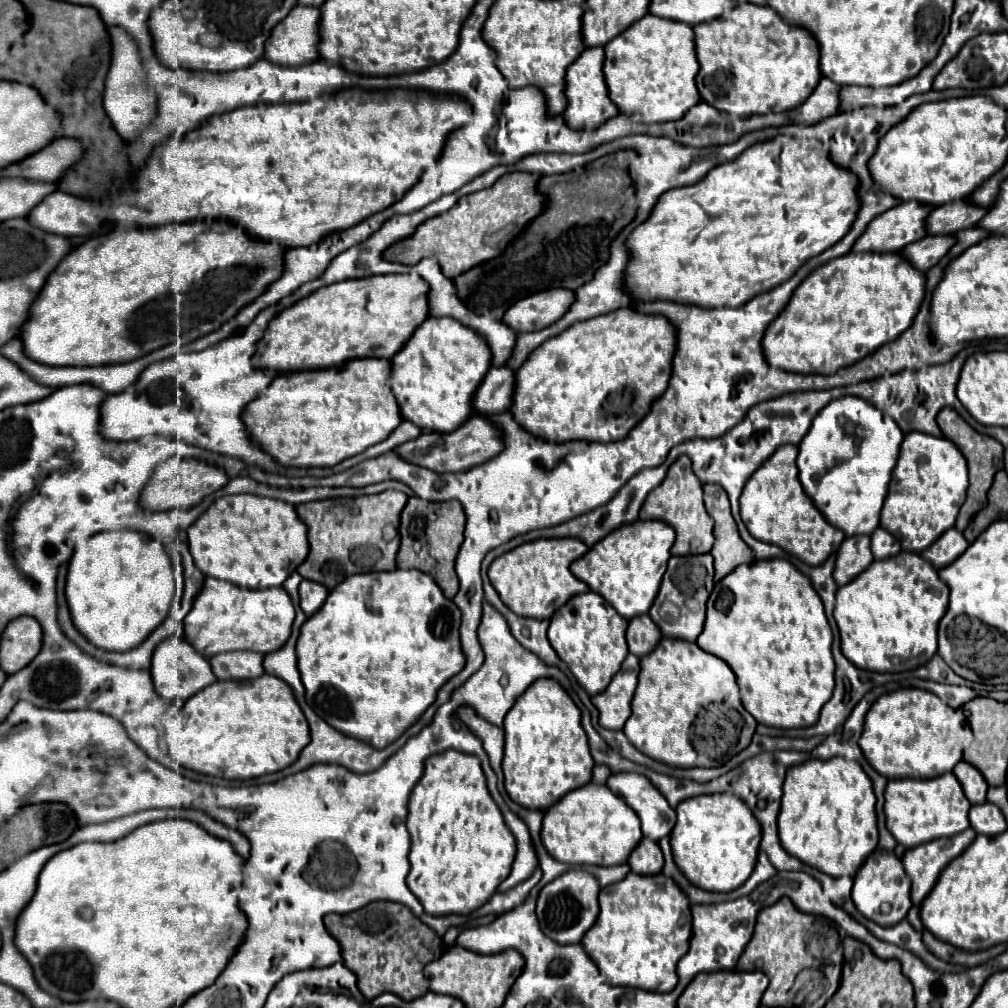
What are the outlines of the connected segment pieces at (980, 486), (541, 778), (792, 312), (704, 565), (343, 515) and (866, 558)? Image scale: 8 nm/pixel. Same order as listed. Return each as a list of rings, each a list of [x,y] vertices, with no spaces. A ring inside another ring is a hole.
[[[943,407],[937,415],[937,423],[943,431],[943,435],[951,441],[955,441],[955,445],[959,447],[959,451],[967,457],[967,463],[969,463],[969,489],[967,489],[967,499],[965,503],[961,505],[961,511],[959,511],[959,517],[957,517],[957,523],[955,523],[955,529],[963,531],[967,527],[967,523],[975,517],[975,513],[979,513],[979,509],[983,509],[987,505],[987,491],[993,483],[993,477],[999,469],[1003,469],[1003,445],[989,437],[989,435],[983,435],[983,433],[977,433],[963,417],[959,417],[955,413],[955,409],[951,407]]]
[[[551,677],[537,679],[505,715],[505,789],[509,797],[531,809],[547,809],[567,791],[589,783],[593,757],[587,733],[581,727],[581,711],[569,693]]]
[[[847,253],[817,267],[793,293],[783,313],[769,325],[763,337],[765,357],[771,365],[793,373],[827,375],[841,367],[849,367],[877,351],[881,345],[895,341],[907,331],[919,313],[925,297],[925,273],[915,269],[899,253]]]
[[[711,553],[683,555],[683,557],[669,559],[659,595],[655,597],[653,607],[649,609],[651,619],[657,621],[657,625],[665,637],[679,637],[685,641],[695,641],[699,637],[699,633],[703,631],[703,623],[705,623],[707,597],[711,595],[711,591],[715,587],[713,575],[715,575],[715,569],[713,569]],[[693,599],[697,601],[695,609],[689,605],[689,603],[693,603]]]
[[[383,491],[363,497],[335,497],[297,505],[297,513],[309,527],[309,555],[297,567],[297,573],[309,581],[317,581],[327,589],[333,589],[345,577],[371,571],[393,571],[399,551],[399,537],[385,539],[385,527],[399,527],[401,511],[407,505],[403,491]]]
[[[855,535],[847,537],[839,547],[839,557],[835,563],[835,581],[837,585],[845,585],[863,573],[873,563],[871,553],[871,537]]]

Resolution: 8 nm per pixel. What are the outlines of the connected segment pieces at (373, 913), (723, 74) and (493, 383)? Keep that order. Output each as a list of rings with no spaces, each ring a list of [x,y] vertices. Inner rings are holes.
[[[373,901],[347,915],[325,915],[325,927],[341,943],[343,963],[357,975],[357,985],[369,1001],[385,991],[405,1001],[429,991],[423,967],[433,959],[435,947],[439,949],[443,941],[433,929],[421,923],[409,907],[393,901]]]
[[[743,3],[723,13],[723,17],[717,17],[709,23],[699,23],[693,29],[697,59],[701,63],[701,71],[697,75],[697,89],[703,101],[715,105],[721,111],[749,117],[755,113],[781,113],[787,109],[795,109],[813,93],[813,89],[821,81],[819,45],[815,37],[807,29],[787,23],[769,5]]]
[[[493,367],[483,379],[483,385],[479,385],[473,407],[475,411],[485,415],[505,413],[513,405],[513,393],[515,393],[515,371],[507,367]]]

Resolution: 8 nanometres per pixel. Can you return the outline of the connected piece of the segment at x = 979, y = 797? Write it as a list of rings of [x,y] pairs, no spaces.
[[[959,761],[959,765],[955,765],[953,773],[955,773],[957,779],[961,781],[963,791],[965,791],[967,799],[969,799],[973,805],[979,805],[979,803],[987,801],[985,795],[987,795],[989,785],[987,785],[985,777],[979,773],[979,769],[975,769],[973,765],[969,765],[967,761]]]

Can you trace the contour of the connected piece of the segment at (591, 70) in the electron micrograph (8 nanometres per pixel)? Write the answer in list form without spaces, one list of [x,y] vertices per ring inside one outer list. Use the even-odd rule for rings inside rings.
[[[587,47],[579,59],[567,69],[567,89],[565,95],[569,97],[567,109],[565,109],[565,121],[573,129],[587,129],[587,127],[599,127],[607,119],[615,117],[619,109],[609,97],[605,75],[603,75],[603,61],[605,61],[605,49],[603,47]]]

